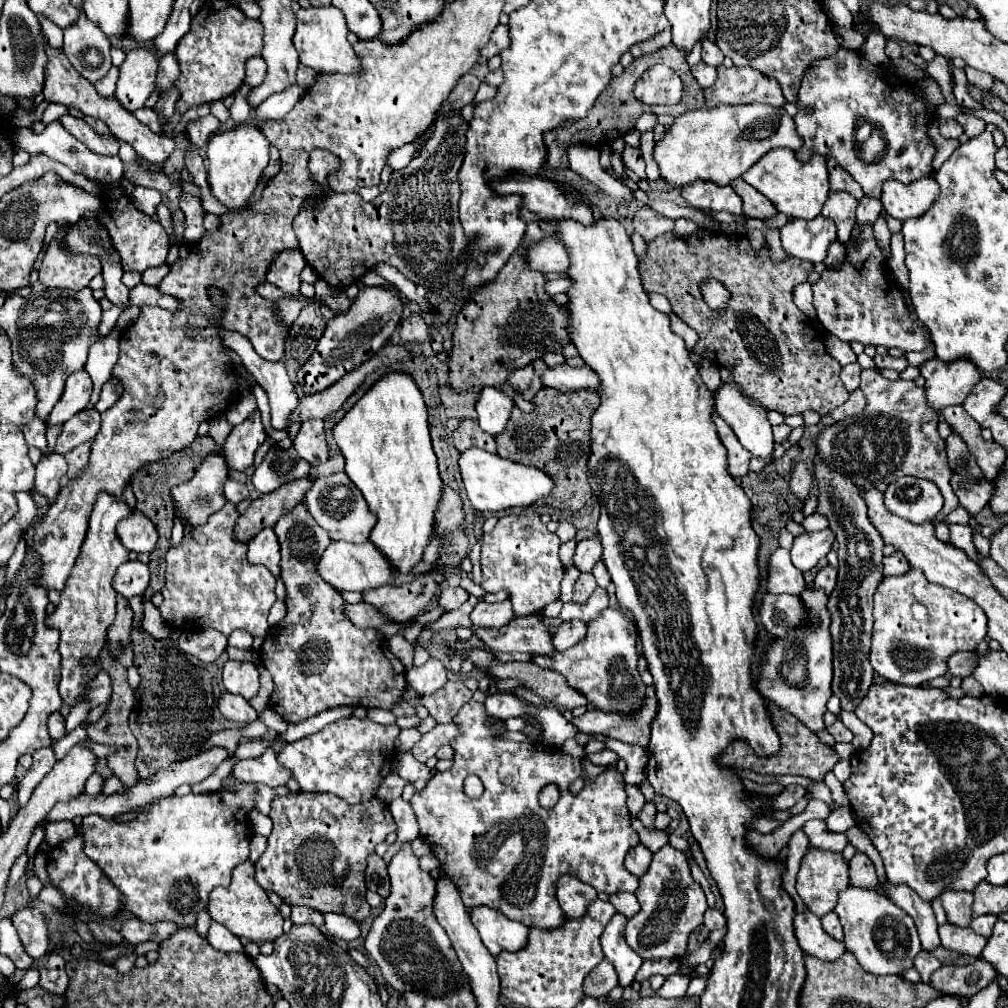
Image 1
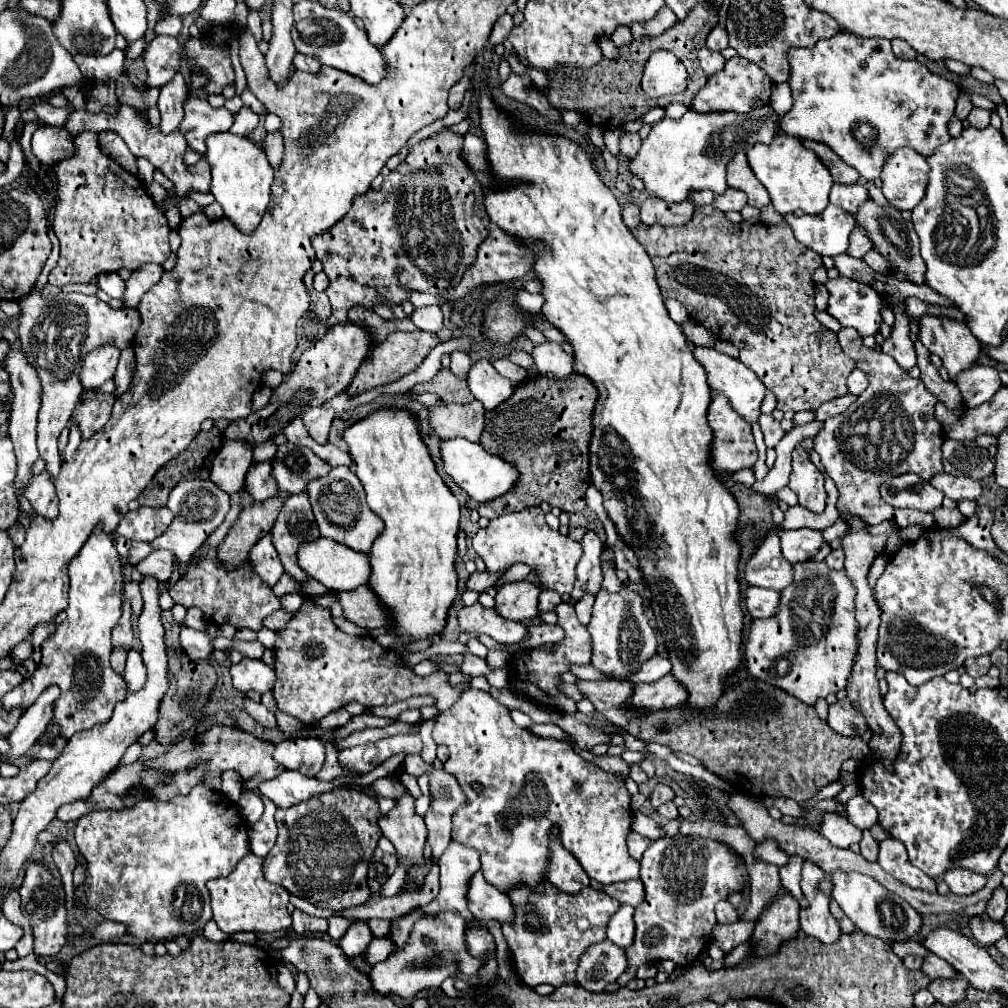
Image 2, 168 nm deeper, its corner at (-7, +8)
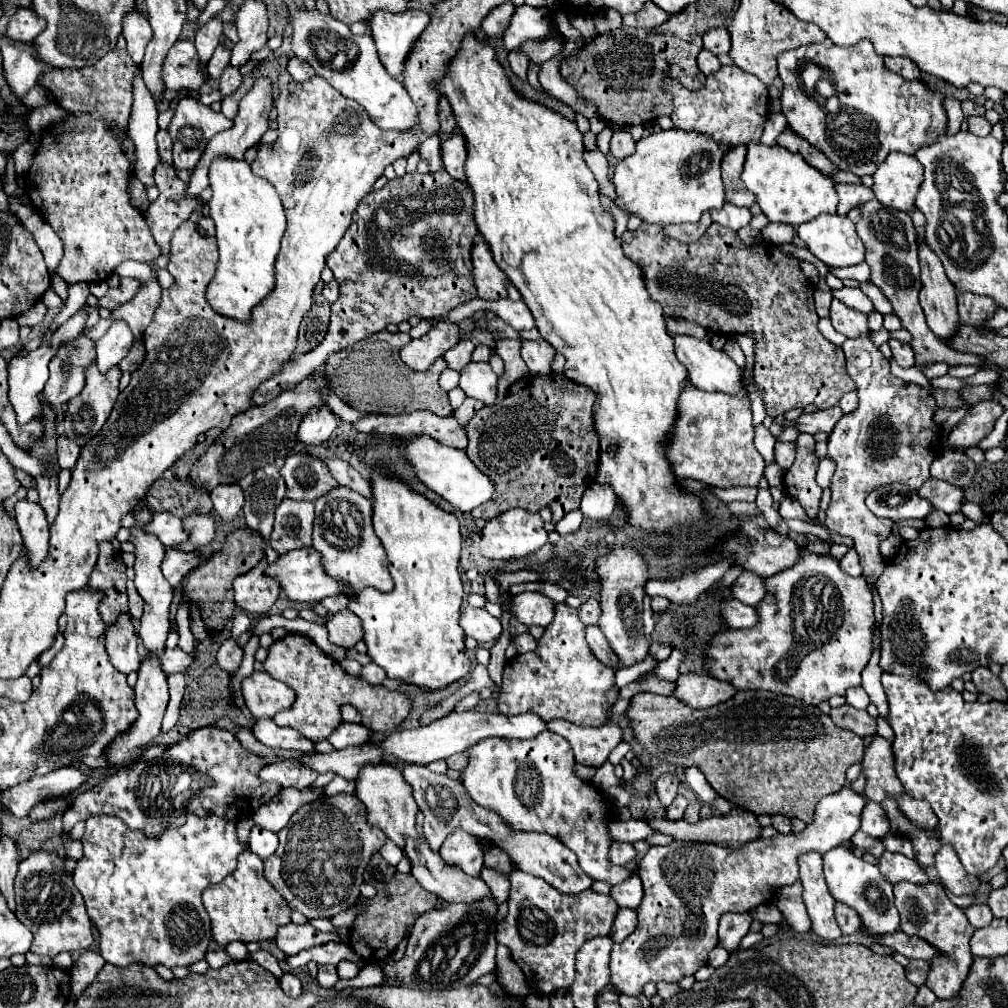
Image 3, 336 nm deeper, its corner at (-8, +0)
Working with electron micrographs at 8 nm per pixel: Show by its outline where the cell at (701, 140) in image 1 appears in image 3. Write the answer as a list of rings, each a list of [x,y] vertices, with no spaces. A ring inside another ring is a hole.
[[[679,128],[643,136],[637,142],[637,150],[615,166],[613,184],[617,190],[617,206],[629,214],[639,214],[647,224],[699,222],[705,210],[725,204],[721,160],[727,148],[719,146],[709,134],[683,132]]]

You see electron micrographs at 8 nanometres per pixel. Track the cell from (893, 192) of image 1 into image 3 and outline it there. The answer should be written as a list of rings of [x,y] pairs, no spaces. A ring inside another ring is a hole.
[[[893,152],[873,174],[873,192],[879,202],[901,212],[915,208],[915,196],[923,184],[923,166],[909,154]]]

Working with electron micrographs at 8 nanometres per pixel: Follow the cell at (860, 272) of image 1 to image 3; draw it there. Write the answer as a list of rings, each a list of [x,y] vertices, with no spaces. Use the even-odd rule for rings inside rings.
[[[833,298],[833,302],[831,302],[831,322],[833,322],[835,330],[845,334],[847,338],[869,336],[869,332],[871,332],[867,326],[867,314],[845,306],[837,298]]]

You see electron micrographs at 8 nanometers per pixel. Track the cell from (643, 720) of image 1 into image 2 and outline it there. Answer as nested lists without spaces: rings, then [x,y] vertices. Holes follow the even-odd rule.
[[[672,676],[634,686],[634,698],[630,698],[630,706],[636,710],[664,710],[674,708],[688,700],[688,690]]]

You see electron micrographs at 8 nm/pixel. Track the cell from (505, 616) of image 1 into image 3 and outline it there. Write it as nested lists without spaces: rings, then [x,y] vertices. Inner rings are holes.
[[[521,592],[511,596],[511,616],[525,626],[549,626],[555,604],[539,592]]]

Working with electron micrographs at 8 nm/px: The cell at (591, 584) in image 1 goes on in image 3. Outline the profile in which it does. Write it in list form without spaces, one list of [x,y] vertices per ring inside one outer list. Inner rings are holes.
[[[587,626],[587,630],[585,630],[585,638],[587,638],[587,642],[591,644],[593,652],[597,654],[597,658],[599,658],[601,662],[607,662],[609,666],[611,666],[611,662],[615,662],[615,660],[611,660],[613,656],[609,654],[607,640],[605,640],[603,632],[601,632],[597,626]]]

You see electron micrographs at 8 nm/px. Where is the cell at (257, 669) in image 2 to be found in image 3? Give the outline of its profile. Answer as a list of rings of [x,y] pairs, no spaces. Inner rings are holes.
[[[257,670],[243,680],[241,692],[247,708],[257,720],[273,718],[277,712],[295,702],[295,694],[287,684],[271,678],[267,672]]]

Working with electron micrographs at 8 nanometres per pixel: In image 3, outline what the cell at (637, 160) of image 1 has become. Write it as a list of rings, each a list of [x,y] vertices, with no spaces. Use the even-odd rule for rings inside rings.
[[[627,128],[617,130],[617,132],[613,134],[613,138],[611,138],[611,154],[621,160],[621,158],[629,156],[633,150],[635,150],[635,140],[633,140],[633,136],[629,134],[629,130],[627,130]]]

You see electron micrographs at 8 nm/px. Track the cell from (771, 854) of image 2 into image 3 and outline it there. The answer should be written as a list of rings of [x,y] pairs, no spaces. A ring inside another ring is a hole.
[[[843,788],[839,794],[831,794],[819,802],[815,808],[815,818],[805,826],[803,832],[777,834],[773,838],[759,838],[749,842],[745,848],[721,848],[715,844],[703,842],[683,842],[675,840],[669,846],[651,846],[651,850],[639,860],[637,876],[643,882],[645,898],[637,908],[639,924],[635,932],[621,944],[613,944],[611,950],[611,984],[615,990],[627,996],[639,996],[645,982],[677,982],[681,976],[695,974],[701,966],[707,964],[709,952],[717,946],[717,922],[725,912],[749,912],[751,908],[771,900],[773,892],[781,886],[793,884],[799,878],[797,856],[803,852],[819,852],[849,842],[851,836],[859,830],[859,816],[865,806],[865,798],[855,794],[849,788]]]

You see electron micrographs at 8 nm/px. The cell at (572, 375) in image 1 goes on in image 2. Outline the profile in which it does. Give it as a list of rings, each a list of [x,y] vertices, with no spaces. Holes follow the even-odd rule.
[[[544,342],[534,346],[532,350],[534,366],[542,376],[556,376],[556,378],[566,378],[566,374],[574,372],[572,364],[574,358],[572,354],[566,354],[560,344],[556,342]]]

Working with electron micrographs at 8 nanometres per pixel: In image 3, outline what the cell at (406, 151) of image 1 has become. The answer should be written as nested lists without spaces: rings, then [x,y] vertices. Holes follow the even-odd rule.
[[[515,50],[509,52],[509,64],[511,70],[515,72],[515,76],[519,76],[519,80],[527,82],[527,68],[529,68],[529,58],[525,54],[519,54]]]

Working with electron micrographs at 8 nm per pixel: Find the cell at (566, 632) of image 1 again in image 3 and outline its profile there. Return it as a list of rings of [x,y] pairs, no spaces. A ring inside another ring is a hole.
[[[525,632],[525,634],[515,636],[515,644],[517,644],[517,652],[523,654],[523,652],[531,652],[531,650],[535,650],[537,640],[535,640],[529,632]]]

